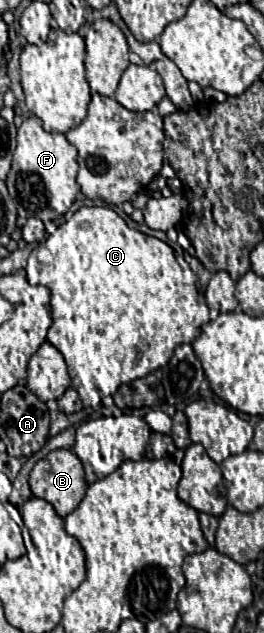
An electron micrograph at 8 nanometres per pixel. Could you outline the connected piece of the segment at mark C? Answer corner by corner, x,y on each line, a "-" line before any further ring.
84,206
78,212
74,212
68,222
58,226
58,230
54,234
50,234
48,240
30,254
28,266
26,266
26,276
28,276
30,284
46,286
50,290
50,294
52,294
52,326
48,330
48,342
62,352
62,356
64,356
64,360
68,364
70,378
72,378
72,388
68,388
64,392
64,396
58,398
58,408
64,414
72,414
72,412
82,410
82,402
84,402
84,406
92,406
94,408
94,406
100,404
102,396
114,394
120,384
128,384
128,382
132,382
136,378
142,378
142,376
146,376
150,372
166,366
170,356
174,354
174,348
178,344
194,342
194,338
200,334
202,326
210,322
210,316
208,316
208,310
206,310
206,302
200,300
200,292
198,292
198,286
196,286
196,276
190,270
190,266
188,266
183,256
176,254
166,242
162,242
162,240
158,240
154,236
146,236
146,234
142,234
136,228
130,228
112,208
102,208
102,206
88,208
88,206

